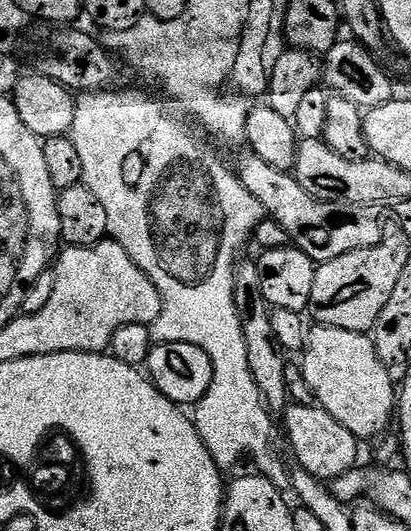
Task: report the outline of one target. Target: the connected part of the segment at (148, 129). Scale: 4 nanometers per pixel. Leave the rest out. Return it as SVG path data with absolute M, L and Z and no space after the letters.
M118 90L92 91L77 96L74 105L74 129L72 138L76 149L80 153L80 157L84 161L84 177L82 178L82 183L88 189L92 189L92 193L96 193L100 205L104 205L104 210L108 212L109 238L113 242L119 243L124 249L124 253L128 253L128 257L132 257L132 261L136 261L136 265L150 278L152 285L156 285L156 289L160 293L160 297L162 298L162 312L160 313L160 317L150 327L151 340L154 343L187 343L188 345L196 345L200 349L204 349L204 353L208 353L208 357L212 361L212 369L214 370L212 373L212 385L208 389L208 393L204 393L204 397L192 411L194 428L200 433L200 437L204 441L208 453L212 453L212 461L216 461L219 471L223 473L229 473L233 467L240 466L242 455L246 454L254 455L254 459L258 463L267 463L270 467L278 467L281 465L282 459L274 452L275 420L272 418L270 412L266 410L262 402L260 389L252 377L252 369L248 365L248 349L244 345L242 318L236 313L236 301L234 300L234 268L236 266L236 258L234 259L234 243L230 240L230 235L253 236L254 230L258 228L264 218L260 201L256 201L256 197L252 197L252 193L248 193L248 189L244 189L238 172L233 166L226 167L224 160L217 159L208 148L201 147L180 124L173 123L162 112L160 104L153 103L142 91Z

